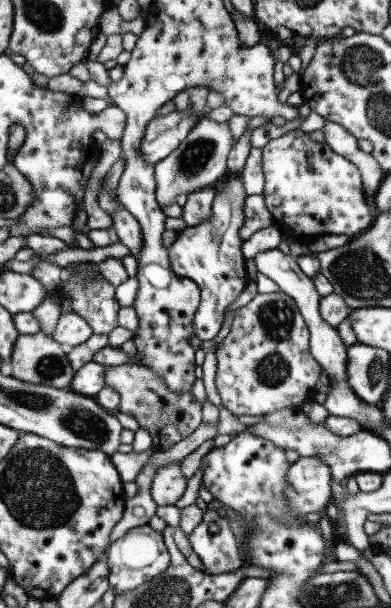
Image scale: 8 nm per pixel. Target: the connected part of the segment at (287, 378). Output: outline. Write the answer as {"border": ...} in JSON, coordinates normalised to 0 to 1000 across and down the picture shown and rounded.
{"border":[[[719,479],[688,484],[662,484],[655,480],[652,487],[647,487],[632,500],[606,507],[591,526],[586,546],[560,561],[558,569],[550,569],[542,577],[550,582],[550,638],[555,640],[555,648],[565,655],[568,669],[581,673],[581,676],[601,686],[621,684],[627,689],[632,686],[668,688],[668,684],[678,684],[703,674],[716,674],[719,671],[765,671],[785,656],[801,653],[801,638],[808,637],[808,630],[813,628],[821,613],[816,597],[811,597],[795,582],[790,582],[788,543],[780,536],[780,528],[765,516],[754,495]]]}

